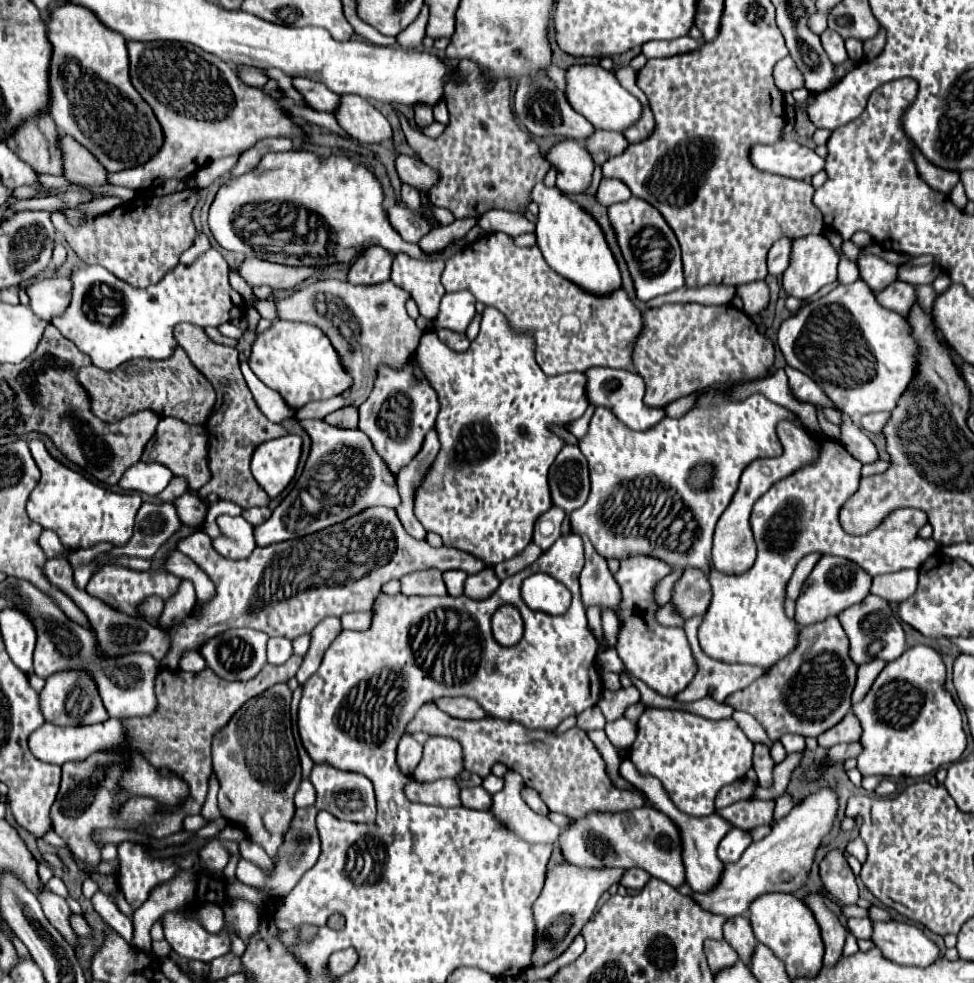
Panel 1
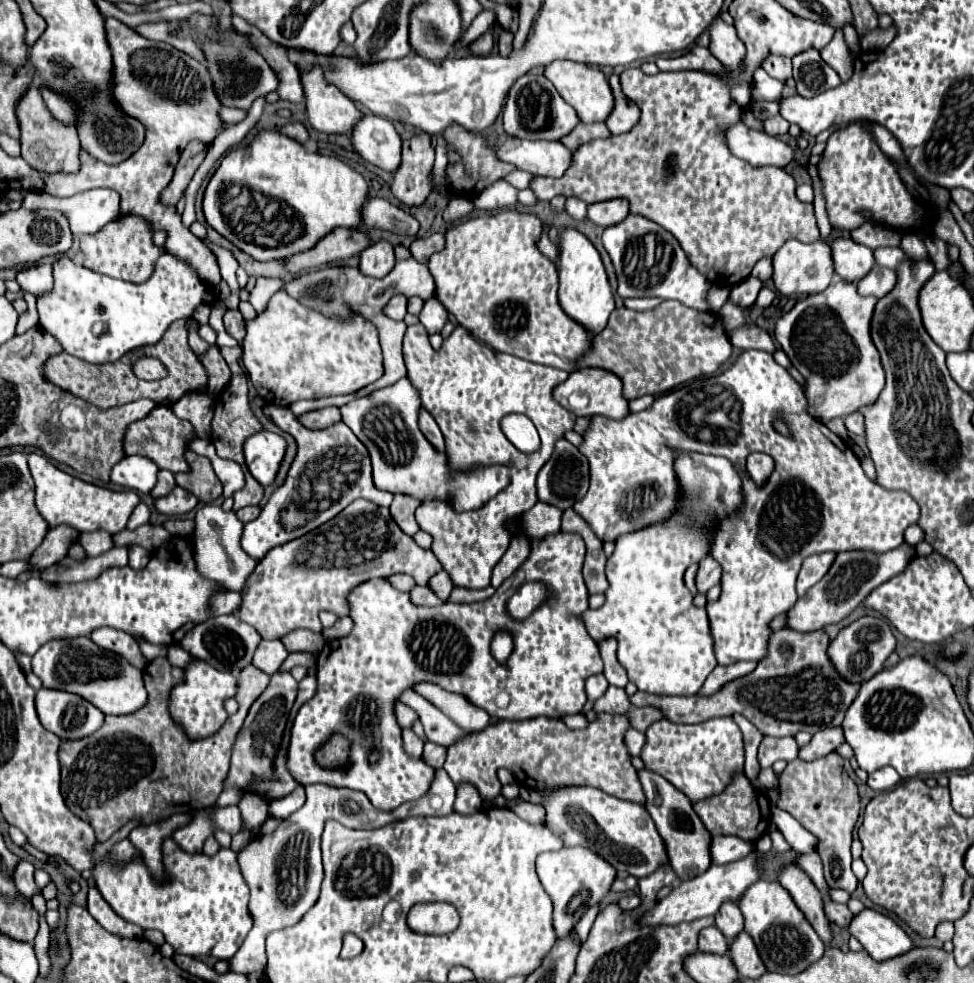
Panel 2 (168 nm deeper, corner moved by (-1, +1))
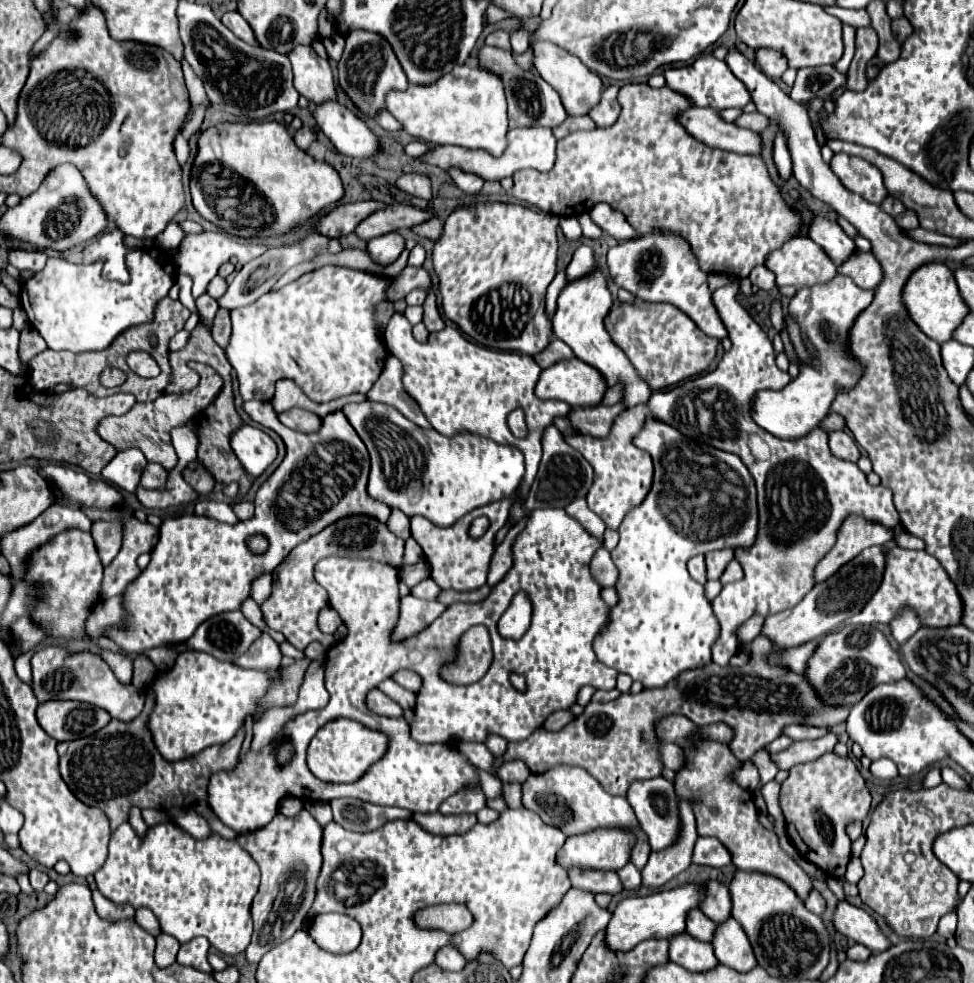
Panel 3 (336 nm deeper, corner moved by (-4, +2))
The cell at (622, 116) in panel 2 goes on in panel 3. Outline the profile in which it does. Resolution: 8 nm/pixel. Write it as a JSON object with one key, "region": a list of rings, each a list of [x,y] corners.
{"region":[[[609,85],[603,91],[603,97],[599,101],[599,105],[595,105],[589,111],[589,117],[597,123],[597,127],[611,127],[621,113],[621,105],[617,101],[617,93],[619,93],[619,85]]]}

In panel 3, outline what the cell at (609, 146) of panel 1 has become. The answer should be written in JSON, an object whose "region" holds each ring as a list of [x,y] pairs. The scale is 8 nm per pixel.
{"region":[[[583,115],[583,117],[567,117],[561,127],[555,127],[553,129],[553,135],[557,139],[563,139],[565,135],[569,135],[573,131],[591,131],[595,127],[597,125],[593,123],[593,119],[589,119],[589,115]]]}

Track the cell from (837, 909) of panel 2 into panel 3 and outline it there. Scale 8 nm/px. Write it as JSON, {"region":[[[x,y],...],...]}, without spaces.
{"region":[[[811,891],[811,893],[809,893],[809,899],[807,899],[807,903],[805,903],[805,907],[807,907],[811,913],[821,915],[821,913],[825,911],[827,903],[825,903],[825,899],[823,899],[823,895],[821,895],[819,891]]]}

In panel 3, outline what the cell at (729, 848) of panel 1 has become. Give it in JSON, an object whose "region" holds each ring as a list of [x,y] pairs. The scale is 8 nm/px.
{"region":[[[699,837],[693,851],[693,863],[709,867],[725,867],[731,863],[729,849],[715,837]]]}

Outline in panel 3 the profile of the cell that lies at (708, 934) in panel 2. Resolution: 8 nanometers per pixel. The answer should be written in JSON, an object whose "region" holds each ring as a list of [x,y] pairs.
{"region":[[[693,909],[689,913],[689,919],[687,919],[687,933],[693,935],[695,939],[699,941],[707,941],[713,939],[713,931],[717,929],[717,923],[709,921],[709,917],[705,917],[705,913],[701,909]]]}

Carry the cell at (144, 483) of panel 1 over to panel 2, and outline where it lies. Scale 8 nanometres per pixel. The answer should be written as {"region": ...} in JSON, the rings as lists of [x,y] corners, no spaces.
{"region":[[[124,456],[110,472],[110,480],[130,490],[150,492],[156,484],[158,466],[144,456]]]}

